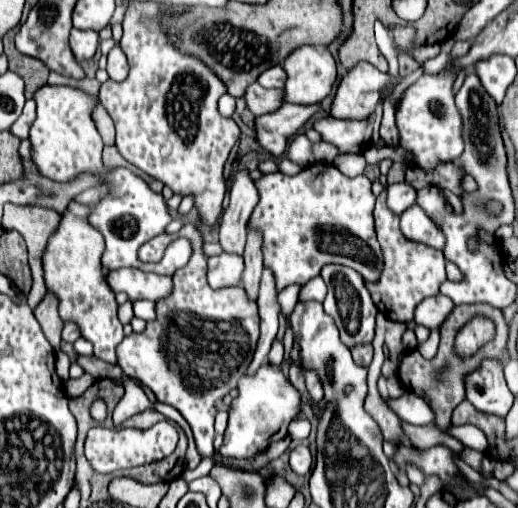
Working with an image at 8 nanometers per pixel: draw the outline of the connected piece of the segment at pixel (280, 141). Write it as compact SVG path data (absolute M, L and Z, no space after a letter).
M283 104L273 114L263 114L257 118L257 140L269 150L275 158L281 158L287 150L289 140L305 126L305 122L319 112L319 104L315 106L297 106Z

